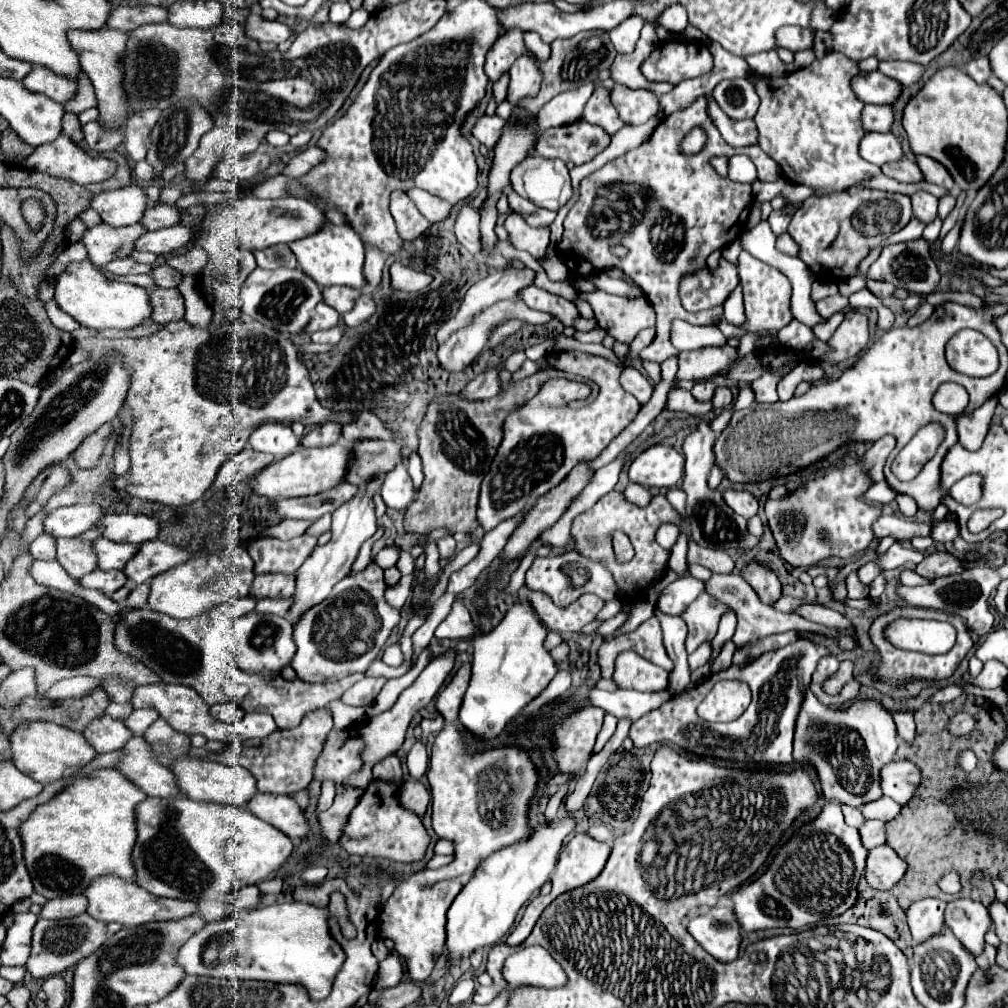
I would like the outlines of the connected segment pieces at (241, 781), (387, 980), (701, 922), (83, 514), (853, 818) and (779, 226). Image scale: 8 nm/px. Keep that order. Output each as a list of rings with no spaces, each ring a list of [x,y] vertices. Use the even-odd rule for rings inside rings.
[[[177,757],[171,767],[177,779],[179,791],[195,801],[211,801],[211,803],[225,803],[233,807],[245,807],[245,803],[257,795],[257,785],[253,775],[243,767],[229,767],[219,761],[205,761],[205,759],[191,759],[191,757]]]
[[[387,941],[387,949],[389,949],[389,957],[379,963],[375,989],[397,987],[401,983],[403,975],[405,975],[405,967],[403,967],[403,961],[401,961],[401,955],[397,953],[393,941]]]
[[[719,901],[719,905],[711,907],[707,913],[693,917],[687,923],[687,929],[689,935],[717,961],[729,963],[737,959],[741,929],[727,901]]]
[[[69,505],[45,515],[43,531],[51,537],[77,537],[89,531],[103,515],[99,505]],[[77,533],[77,535],[75,535]]]
[[[841,805],[841,811],[843,811],[843,817],[845,817],[845,823],[847,823],[847,825],[859,827],[859,825],[863,823],[863,815],[861,815],[859,809],[849,807],[849,805]]]
[[[779,209],[779,211],[771,211],[771,215],[769,215],[769,225],[771,225],[775,237],[781,237],[783,233],[787,233],[787,225],[789,225],[789,221],[791,221],[791,217],[787,217],[787,215],[783,213],[783,209]]]

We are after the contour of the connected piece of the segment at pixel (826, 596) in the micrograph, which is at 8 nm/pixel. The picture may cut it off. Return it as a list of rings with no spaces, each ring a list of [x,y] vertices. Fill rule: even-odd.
[[[825,580],[824,581],[814,581],[814,585],[817,591],[817,601],[819,603],[823,602],[826,607],[830,608],[830,596],[831,592],[829,589],[829,586],[826,584]]]

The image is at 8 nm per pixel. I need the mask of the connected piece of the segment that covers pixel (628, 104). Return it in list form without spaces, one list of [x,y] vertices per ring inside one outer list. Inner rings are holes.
[[[619,85],[619,91],[611,91],[611,101],[619,117],[631,125],[643,125],[659,111],[659,97],[649,89],[629,89]]]

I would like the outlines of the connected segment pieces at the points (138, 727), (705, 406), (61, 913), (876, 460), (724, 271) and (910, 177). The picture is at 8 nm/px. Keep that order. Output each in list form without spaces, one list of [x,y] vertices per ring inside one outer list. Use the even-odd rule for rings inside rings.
[[[137,709],[137,711],[133,711],[133,715],[129,717],[129,721],[125,721],[125,725],[127,725],[129,729],[133,729],[135,735],[143,735],[145,729],[147,729],[153,721],[157,721],[157,717],[159,717],[159,713],[157,713],[155,709]]]
[[[681,389],[669,391],[667,405],[669,405],[669,411],[673,411],[673,413],[683,411],[689,415],[707,415],[713,411],[711,403],[697,403],[689,391],[681,391]]]
[[[69,895],[69,897],[57,897],[51,899],[43,905],[43,911],[39,917],[43,919],[67,919],[67,917],[77,917],[85,913],[87,909],[87,899],[83,895]]]
[[[885,435],[879,441],[875,441],[873,447],[867,449],[867,453],[861,457],[861,461],[865,463],[865,471],[871,475],[873,481],[883,481],[883,465],[893,447],[895,447],[895,437]]]
[[[721,257],[717,269],[705,265],[693,275],[681,277],[681,303],[687,311],[711,309],[715,305],[721,305],[737,285],[737,265]]]
[[[901,159],[901,161],[893,161],[889,165],[883,165],[881,171],[887,177],[893,177],[893,179],[897,179],[901,183],[911,183],[911,181],[921,181],[923,179],[917,163],[913,163],[909,159]]]

